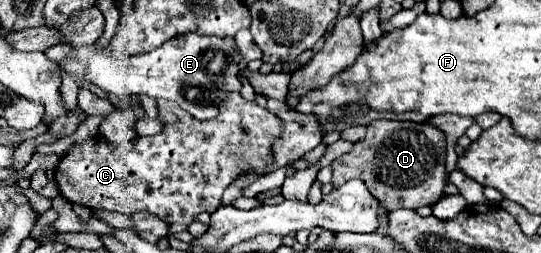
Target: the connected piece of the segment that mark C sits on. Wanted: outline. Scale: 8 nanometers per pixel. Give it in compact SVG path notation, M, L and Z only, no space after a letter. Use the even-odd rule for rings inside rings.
M230 93L230 97L226 97L226 101L222 101L222 109L218 109L218 117L216 119L210 119L210 121L198 121L196 117L190 117L190 113L186 113L184 109L178 109L176 103L172 101L158 101L158 121L162 123L162 131L158 135L150 135L150 137L134 137L132 141L128 143L122 143L122 145L112 145L108 143L104 137L96 135L96 137L88 137L76 145L72 145L68 149L68 153L60 159L58 167L56 167L56 185L58 185L58 191L60 195L70 201L72 205L84 205L84 207L90 207L92 211L118 211L118 213L124 213L124 215L134 215L134 213L140 213L140 211L146 211L146 213L152 213L152 215L158 215L162 221L166 221L168 225L172 223L182 223L182 225L190 225L200 213L214 213L214 209L220 207L220 197L224 193L224 189L240 175L244 173L258 173L258 175L266 175L268 167L274 163L274 151L272 151L272 143L276 139L282 137L282 129L284 129L284 121L270 113L266 107L260 107L256 101L246 101L240 93Z

